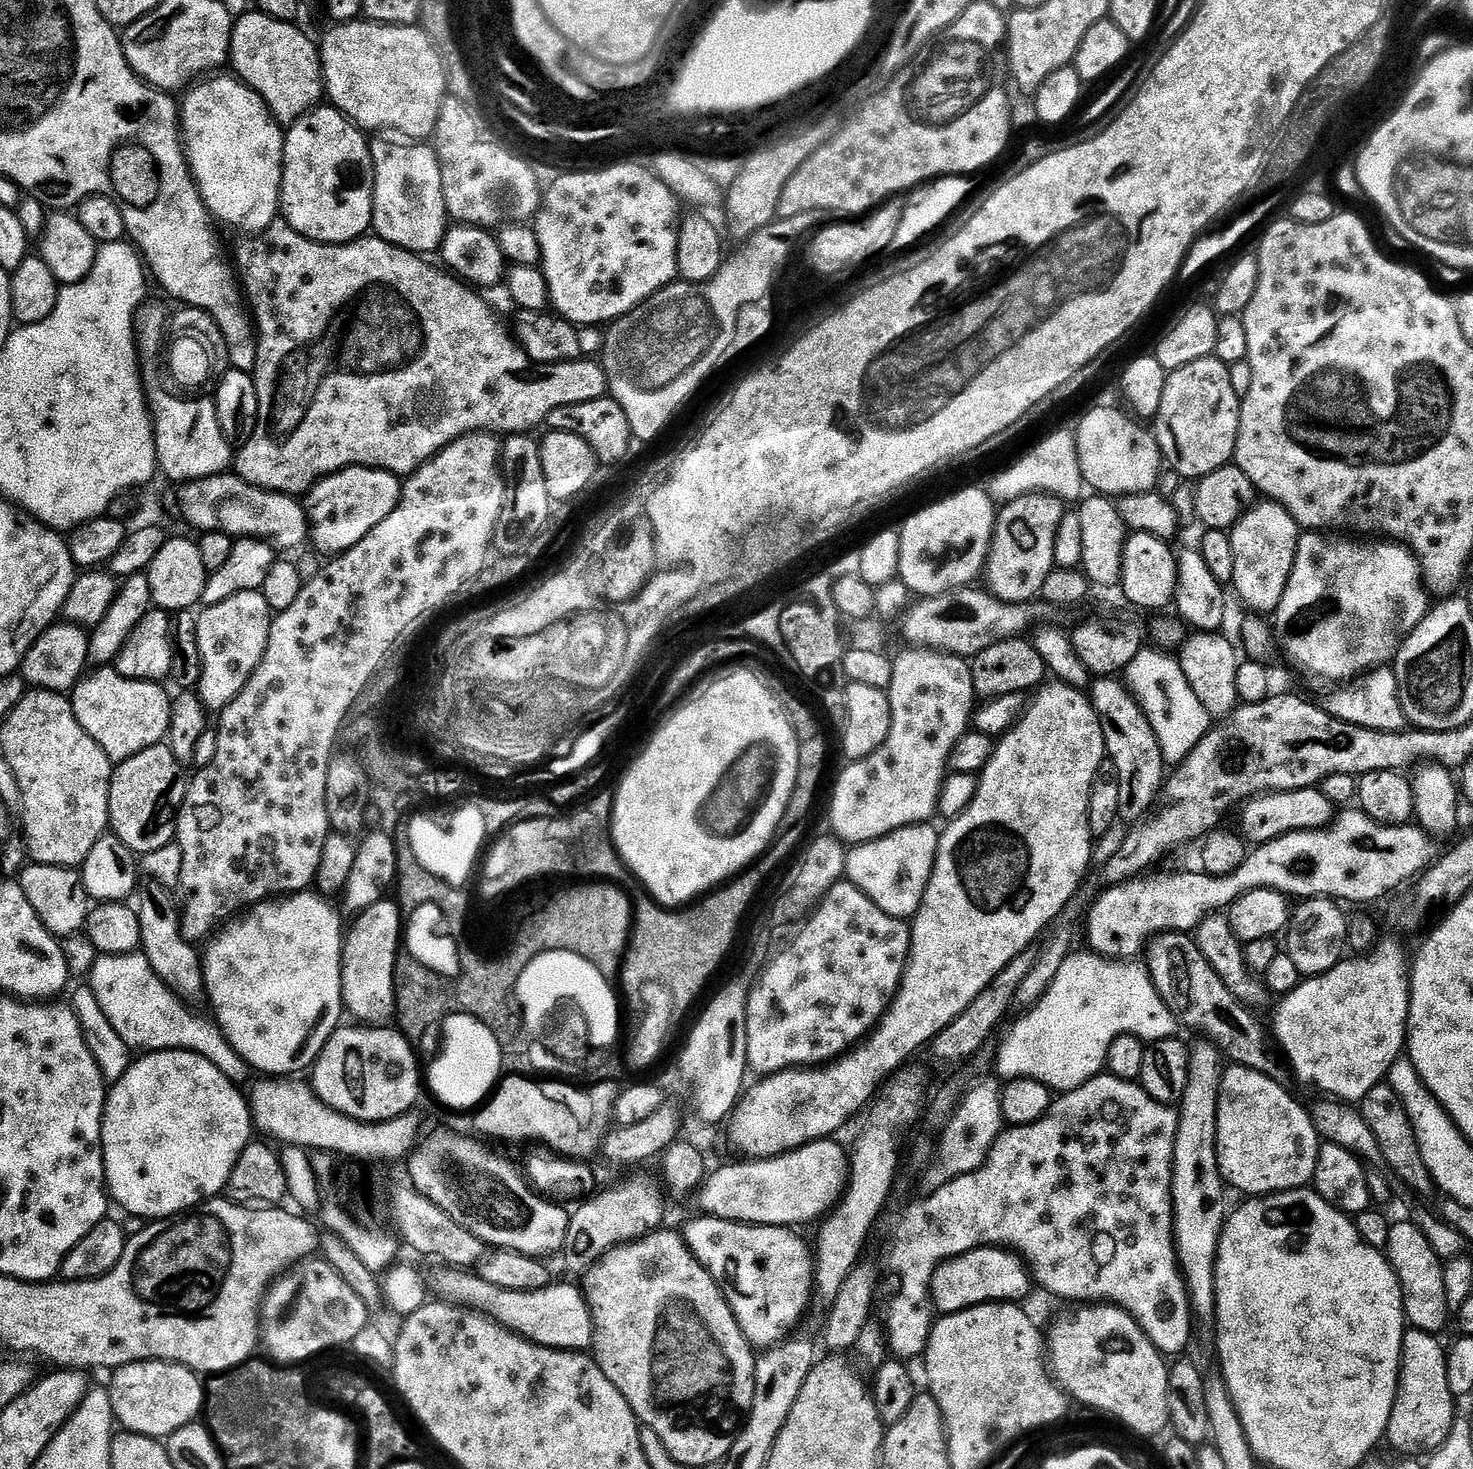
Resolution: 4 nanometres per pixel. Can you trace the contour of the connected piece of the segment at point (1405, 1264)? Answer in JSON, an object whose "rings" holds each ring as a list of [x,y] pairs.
{"rings":[[[1409,1222],[1392,1224],[1390,1242],[1386,1249],[1388,1263],[1398,1278],[1400,1288],[1404,1291],[1404,1318],[1411,1327],[1431,1332],[1443,1333],[1443,1328],[1450,1324],[1450,1311],[1447,1306],[1446,1287],[1443,1282],[1445,1265],[1440,1255],[1430,1246],[1426,1234]]]}

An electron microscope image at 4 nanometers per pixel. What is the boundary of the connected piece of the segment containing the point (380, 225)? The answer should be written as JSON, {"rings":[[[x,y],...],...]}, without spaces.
{"rings":[[[373,139],[370,144],[372,163],[376,173],[376,185],[372,191],[372,226],[371,231],[379,239],[408,252],[417,254],[439,253],[444,242],[444,234],[450,227],[450,217],[446,210],[446,202],[442,194],[442,174],[440,164],[436,160],[436,153],[431,147],[408,146],[391,144],[388,140]]]}

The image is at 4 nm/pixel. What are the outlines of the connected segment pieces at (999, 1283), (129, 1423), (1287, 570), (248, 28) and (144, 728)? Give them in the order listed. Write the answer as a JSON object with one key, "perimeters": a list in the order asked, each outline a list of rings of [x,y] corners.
{"perimeters":[[[[976,1248],[937,1264],[930,1281],[930,1304],[937,1313],[947,1314],[979,1304],[1020,1302],[1033,1284],[1033,1277],[1019,1255],[1002,1248]]],[[[142,1360],[139,1364],[128,1364],[115,1369],[110,1387],[110,1399],[115,1419],[125,1424],[129,1433],[144,1435],[147,1438],[167,1438],[173,1436],[182,1426],[190,1424],[189,1416],[205,1407],[204,1384],[199,1375],[185,1364],[170,1364],[166,1360]]],[[[1260,502],[1255,506],[1249,507],[1241,516],[1240,521],[1232,525],[1230,535],[1234,548],[1234,574],[1232,575],[1231,587],[1236,588],[1242,603],[1256,614],[1275,613],[1280,599],[1286,588],[1289,574],[1292,573],[1292,562],[1296,553],[1296,541],[1298,539],[1298,525],[1292,515],[1287,512],[1280,504],[1271,502]]],[[[259,10],[248,12],[244,17],[235,21],[232,29],[232,50],[230,53],[231,67],[236,67],[235,75],[243,83],[255,90],[264,100],[264,105],[276,117],[277,124],[290,126],[299,120],[305,112],[317,107],[319,96],[322,96],[322,65],[317,45],[304,32],[299,32],[291,23],[275,20],[265,16]]],[[[100,666],[96,673],[85,675],[70,693],[72,709],[86,734],[102,746],[102,750],[113,762],[119,762],[146,750],[150,746],[161,743],[167,737],[170,726],[170,714],[172,713],[173,697],[168,696],[165,685],[151,680],[131,680],[116,671],[112,666]]]]}

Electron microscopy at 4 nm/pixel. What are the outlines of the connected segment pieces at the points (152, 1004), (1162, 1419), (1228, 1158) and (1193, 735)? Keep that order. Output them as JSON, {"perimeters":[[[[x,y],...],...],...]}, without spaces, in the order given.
{"perimeters":[[[[138,954],[135,960],[131,960],[128,955],[101,955],[90,973],[90,987],[92,992],[97,996],[102,1012],[106,1014],[106,1018],[110,1020],[110,1025],[114,1026],[114,1028],[120,1028],[120,1032],[128,1031],[130,1034],[136,1033],[137,1037],[143,1037],[143,1040],[147,1041],[147,1044],[153,1044],[153,1052],[163,1052],[165,1050],[196,1052],[200,1056],[205,1056],[211,1064],[218,1065],[221,1072],[229,1080],[240,1082],[240,1079],[244,1076],[244,1072],[246,1073],[245,1059],[233,1050],[232,1045],[229,1044],[228,1039],[224,1037],[224,1033],[219,1027],[215,1032],[212,1032],[212,1029],[217,1026],[215,1023],[210,1028],[204,1028],[204,1024],[196,1024],[196,1020],[188,1020],[188,1016],[184,1016],[184,1012],[180,1012],[180,1006],[185,1001],[182,999],[179,1004],[176,1004],[176,1001],[181,997],[178,996],[175,1000],[172,1000],[173,996],[177,993],[174,991],[173,994],[168,996],[173,989],[169,988],[169,990],[164,992],[164,989],[168,985],[166,984],[163,988],[160,988],[163,982],[156,975],[156,971],[152,968],[152,965],[148,963],[147,956],[143,954]]],[[[1115,1306],[1081,1308],[1084,1309],[1069,1324],[1058,1325],[1052,1337],[1049,1335],[1046,1340],[1046,1348],[1055,1353],[1056,1369],[1059,1369],[1062,1381],[1082,1400],[1124,1417],[1140,1432],[1156,1430],[1163,1433],[1169,1427],[1166,1394],[1170,1387],[1170,1368],[1165,1357],[1153,1346],[1150,1338],[1141,1330],[1140,1323],[1129,1312]]],[[[1229,1063],[1223,1069],[1220,1078],[1220,1097],[1218,1098],[1218,1110],[1216,1111],[1216,1157],[1218,1158],[1218,1166],[1220,1167],[1220,1174],[1224,1177],[1224,1183],[1229,1189],[1237,1188],[1240,1192],[1245,1192],[1245,1197],[1251,1198],[1253,1196],[1263,1196],[1270,1192],[1280,1192],[1286,1188],[1303,1188],[1311,1185],[1312,1175],[1316,1169],[1316,1162],[1318,1160],[1318,1150],[1322,1143],[1322,1137],[1317,1132],[1316,1127],[1312,1122],[1309,1109],[1303,1108],[1286,1089],[1280,1085],[1279,1079],[1267,1076],[1265,1072],[1259,1072],[1253,1068],[1248,1067],[1247,1064],[1233,1064]]],[[[1156,650],[1160,652],[1137,651],[1135,658],[1123,669],[1124,676],[1128,679],[1127,691],[1131,699],[1138,705],[1148,725],[1152,727],[1152,733],[1156,735],[1156,741],[1160,744],[1160,752],[1164,756],[1165,765],[1179,766],[1184,763],[1184,759],[1192,753],[1194,746],[1203,736],[1208,735],[1210,731],[1210,717],[1204,711],[1204,707],[1192,690],[1190,684],[1186,682],[1186,676],[1182,674],[1179,659],[1175,655],[1167,656],[1167,651]]]]}

